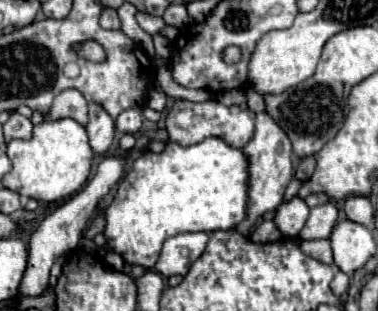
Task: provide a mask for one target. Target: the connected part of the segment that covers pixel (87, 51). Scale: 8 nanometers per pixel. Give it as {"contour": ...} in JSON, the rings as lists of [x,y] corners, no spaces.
{"contour":[[[86,42],[86,44],[82,44],[82,46],[78,48],[78,52],[80,52],[84,58],[94,60],[94,62],[100,62],[100,60],[104,60],[104,58],[106,58],[106,54],[104,54],[102,46],[100,46],[100,44],[96,44],[96,42]]]}

